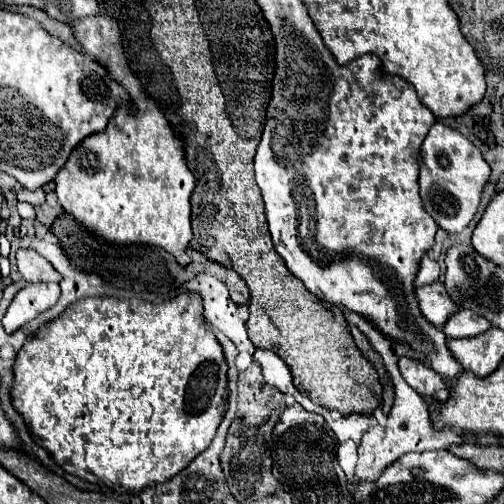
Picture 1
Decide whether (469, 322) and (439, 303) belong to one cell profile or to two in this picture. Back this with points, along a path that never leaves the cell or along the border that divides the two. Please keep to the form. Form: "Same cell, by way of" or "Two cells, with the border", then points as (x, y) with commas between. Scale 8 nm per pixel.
Two cells, with the border (442, 329), (442, 326), (444, 326), (445, 321), (448, 320), (448, 318), (453, 313), (459, 312), (459, 309)

